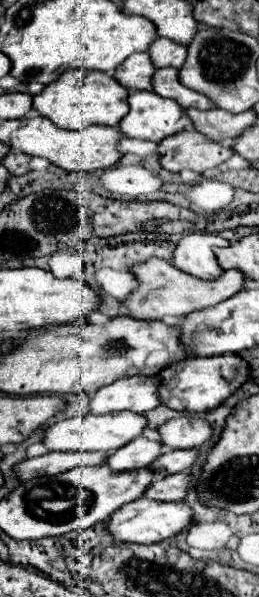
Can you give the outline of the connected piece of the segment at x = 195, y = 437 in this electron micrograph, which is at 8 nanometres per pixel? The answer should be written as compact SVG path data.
M184 415L170 419L160 429L162 443L170 449L194 449L212 439L212 425L198 415Z

